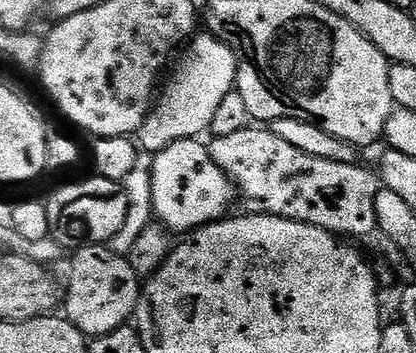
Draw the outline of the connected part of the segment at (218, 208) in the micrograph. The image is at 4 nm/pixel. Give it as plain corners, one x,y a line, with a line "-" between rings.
185,138
176,144
168,144
168,148
153,155
149,168
152,172
154,217
159,223
162,221
168,229
193,232
201,226
207,226
209,222
220,222
231,213
230,205
236,199
234,181
222,171
216,160
212,160
209,145
205,141
202,143
198,138

